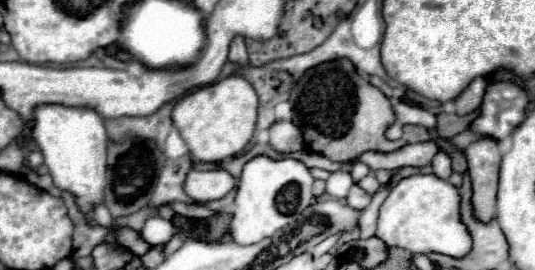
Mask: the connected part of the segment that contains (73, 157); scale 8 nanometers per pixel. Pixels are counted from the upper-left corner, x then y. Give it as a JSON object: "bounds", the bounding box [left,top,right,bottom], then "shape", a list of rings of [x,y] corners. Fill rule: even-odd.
{"bounds":[31,103,112,215],"shape":[[[57,103],[37,105],[33,109],[31,141],[45,157],[45,165],[53,183],[77,197],[79,209],[87,215],[93,205],[103,203],[103,187],[107,185],[107,149],[112,141],[105,127],[105,117],[89,107],[65,107]]]}

